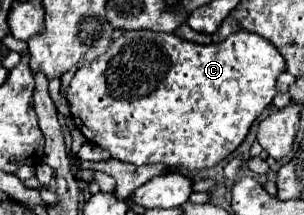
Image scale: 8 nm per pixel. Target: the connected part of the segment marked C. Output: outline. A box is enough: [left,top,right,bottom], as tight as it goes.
[68,32,286,170]

